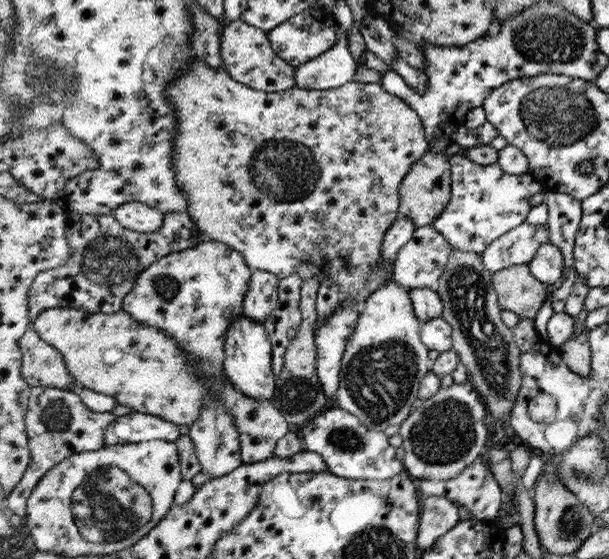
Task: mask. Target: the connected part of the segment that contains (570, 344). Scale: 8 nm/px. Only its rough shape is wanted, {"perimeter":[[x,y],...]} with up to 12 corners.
{"perimeter":[[588,333],[574,335],[558,347],[569,368],[589,378]]}

